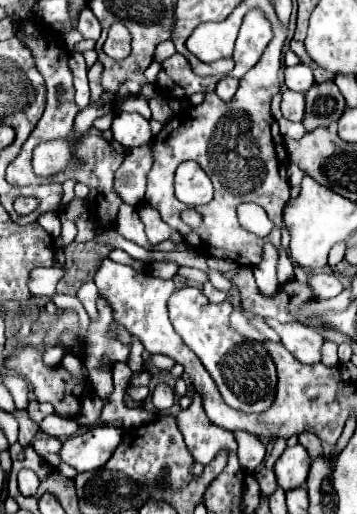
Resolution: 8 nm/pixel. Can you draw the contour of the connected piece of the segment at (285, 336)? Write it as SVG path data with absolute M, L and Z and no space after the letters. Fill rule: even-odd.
M266 319L266 323L278 333L282 345L304 365L314 365L320 361L322 337L302 323L278 323L276 319Z

